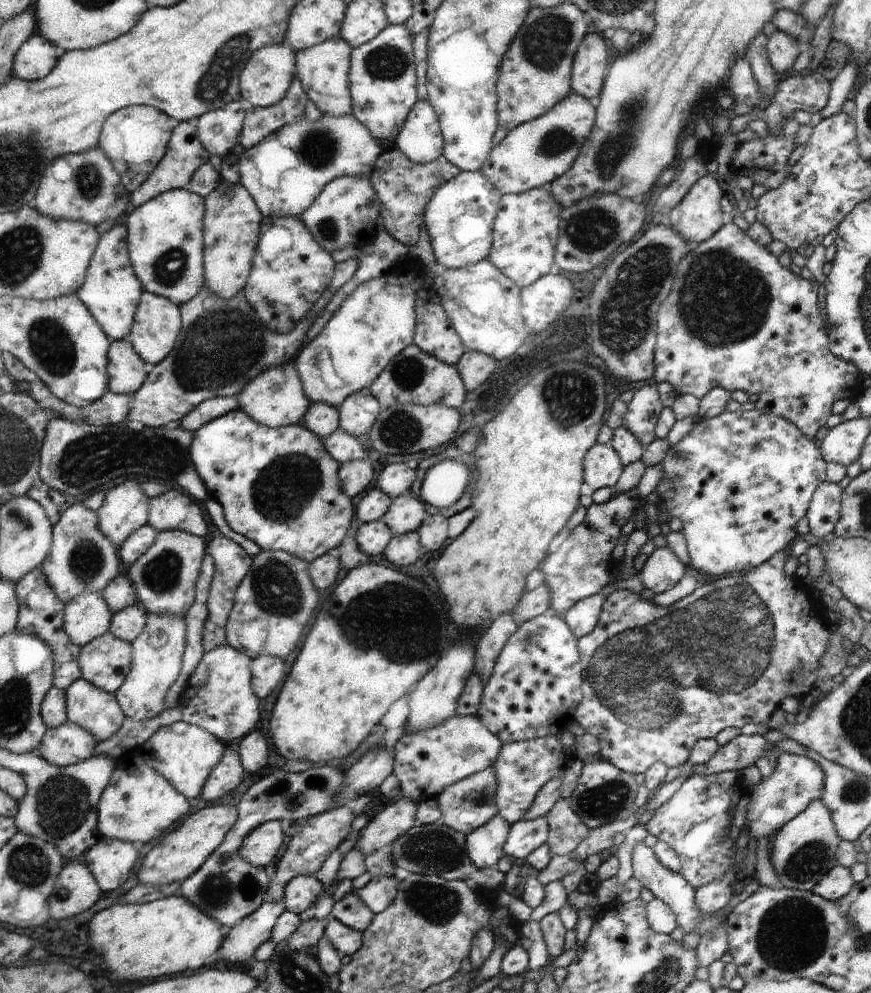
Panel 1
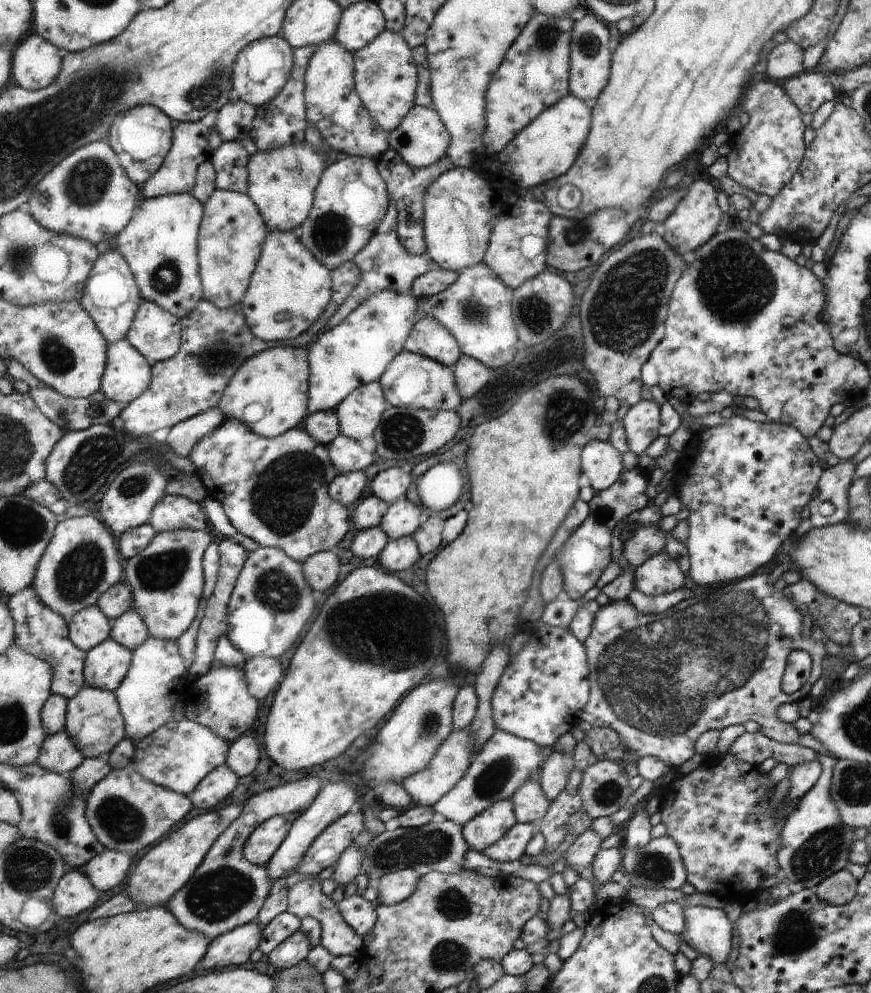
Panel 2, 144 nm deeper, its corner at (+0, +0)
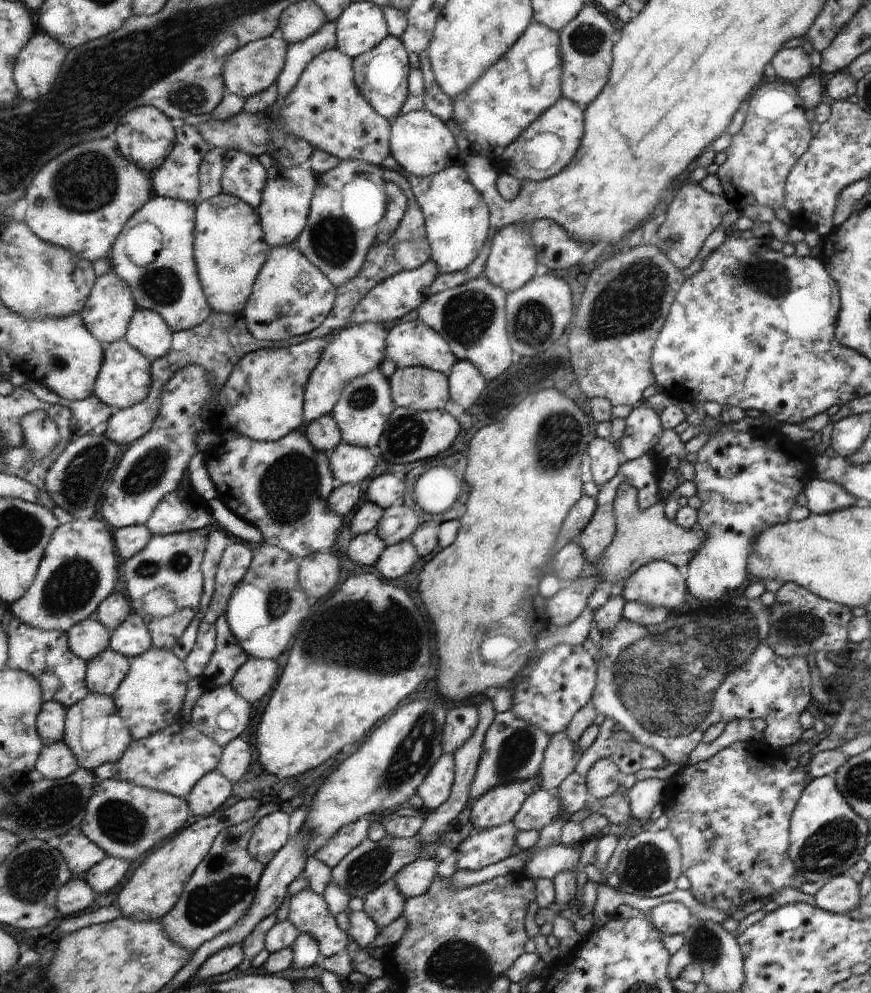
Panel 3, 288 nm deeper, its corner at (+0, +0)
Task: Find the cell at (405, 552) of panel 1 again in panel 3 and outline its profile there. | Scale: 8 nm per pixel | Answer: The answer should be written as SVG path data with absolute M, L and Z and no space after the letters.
M401 542L401 544L389 546L375 566L385 580L395 582L405 574L409 574L413 566L419 562L419 558L421 558L419 550L413 542Z

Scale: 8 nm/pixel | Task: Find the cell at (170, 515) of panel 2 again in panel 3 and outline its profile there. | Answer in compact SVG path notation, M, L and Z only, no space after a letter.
M177 490L169 494L147 526L153 530L155 536L171 536L183 532L203 532L211 524L211 512L207 504L201 504L195 498L195 490Z

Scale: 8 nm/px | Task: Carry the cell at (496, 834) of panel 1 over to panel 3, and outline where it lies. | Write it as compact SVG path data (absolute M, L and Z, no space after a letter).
M537 780L513 782L487 792L471 808L471 816L469 816L471 826L477 832L483 832L483 830L499 828L507 822L513 822L523 810L523 804L527 802L527 798L533 794L535 784Z

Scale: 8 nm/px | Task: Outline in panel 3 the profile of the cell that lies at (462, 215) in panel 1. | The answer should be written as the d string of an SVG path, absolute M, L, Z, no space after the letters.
M465 164L447 168L429 178L411 176L411 186L427 216L427 230L429 230L429 240L433 246L433 260L439 264L441 274L465 272L477 260L477 256L481 256L493 232L491 206L483 198L483 192L475 188L475 182L471 182L471 176L467 174Z

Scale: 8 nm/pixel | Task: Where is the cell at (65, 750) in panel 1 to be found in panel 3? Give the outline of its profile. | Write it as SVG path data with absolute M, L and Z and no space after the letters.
M65 740L59 744L45 746L37 764L37 770L49 780L65 780L79 768L81 768L79 758Z

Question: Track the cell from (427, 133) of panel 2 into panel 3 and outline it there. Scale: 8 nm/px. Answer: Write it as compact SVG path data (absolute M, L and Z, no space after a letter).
M427 110L403 114L391 122L391 128L393 128L391 156L397 160L397 164L403 170L411 172L413 176L429 178L429 176L435 176L435 174L447 170L447 168L465 164L465 160L461 160L461 150L459 150L455 132L449 128L447 122L443 122L441 118L433 116Z

